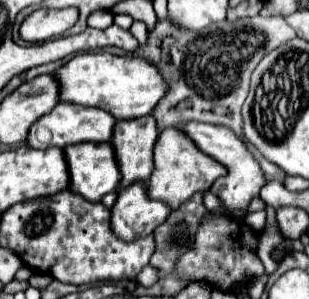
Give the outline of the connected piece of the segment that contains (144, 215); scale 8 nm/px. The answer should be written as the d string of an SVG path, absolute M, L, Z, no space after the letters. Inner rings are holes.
M132 183L118 191L118 199L112 207L112 229L124 239L140 239L150 235L172 213L168 203L152 201L146 193L146 183Z

